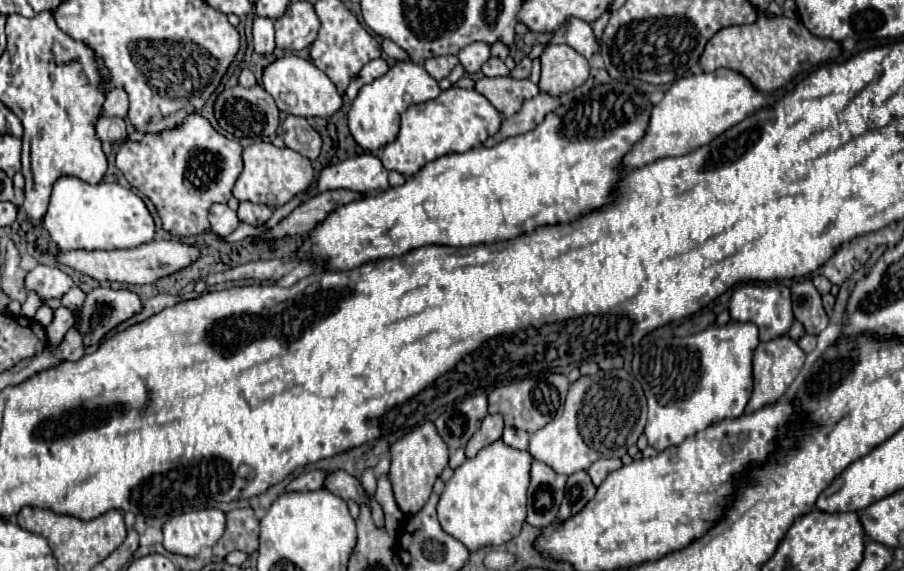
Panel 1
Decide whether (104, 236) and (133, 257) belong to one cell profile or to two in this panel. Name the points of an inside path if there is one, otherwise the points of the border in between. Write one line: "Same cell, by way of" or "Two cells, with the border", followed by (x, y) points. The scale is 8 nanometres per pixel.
Two cells, with the border (58, 251), (121, 250), (136, 248), (136, 246), (141, 246), (155, 240)

